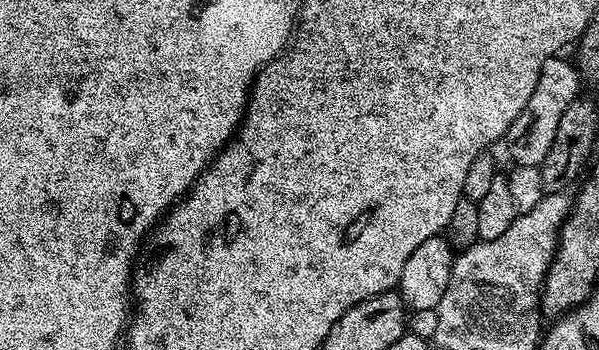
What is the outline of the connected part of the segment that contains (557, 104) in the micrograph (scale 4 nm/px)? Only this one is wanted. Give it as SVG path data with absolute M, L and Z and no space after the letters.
M555 56L544 60L544 68L540 68L540 80L536 88L532 88L532 97L528 104L520 108L520 116L512 120L504 139L504 147L510 153L510 162L520 166L541 167L544 156L548 156L548 148L552 148L552 139L556 136L556 128L568 104L580 97L578 90L580 75L577 65L566 56Z

